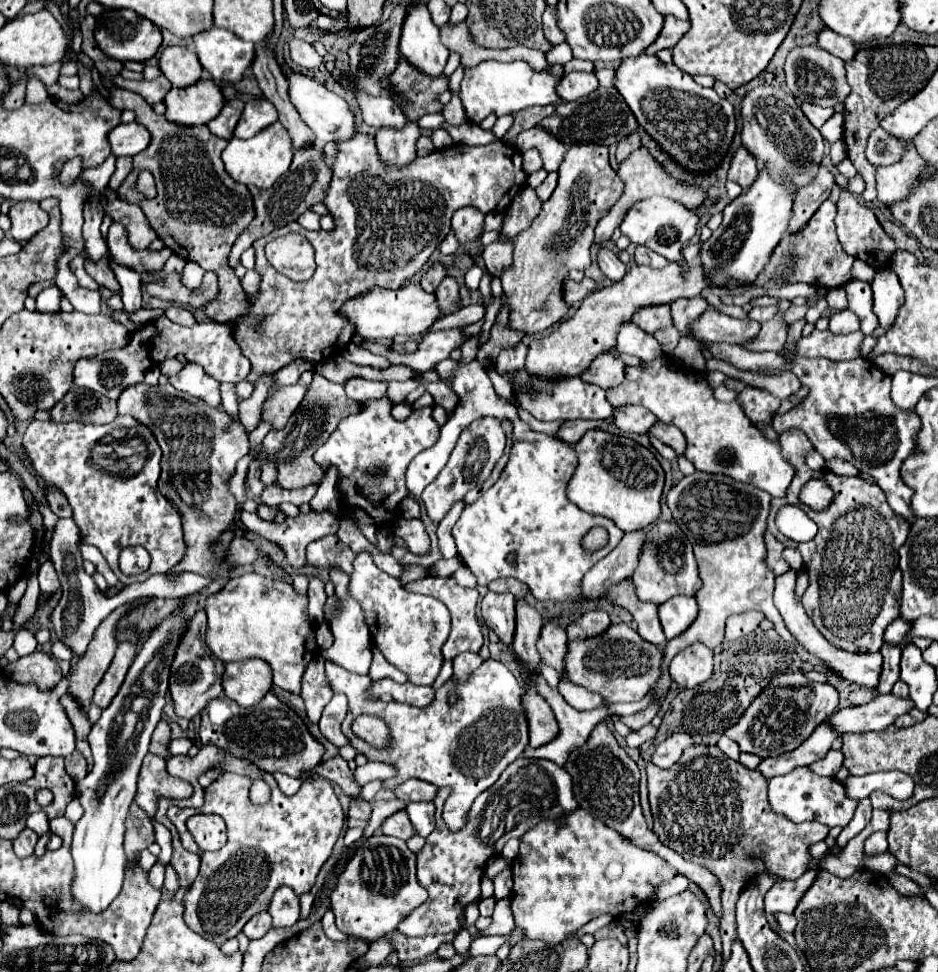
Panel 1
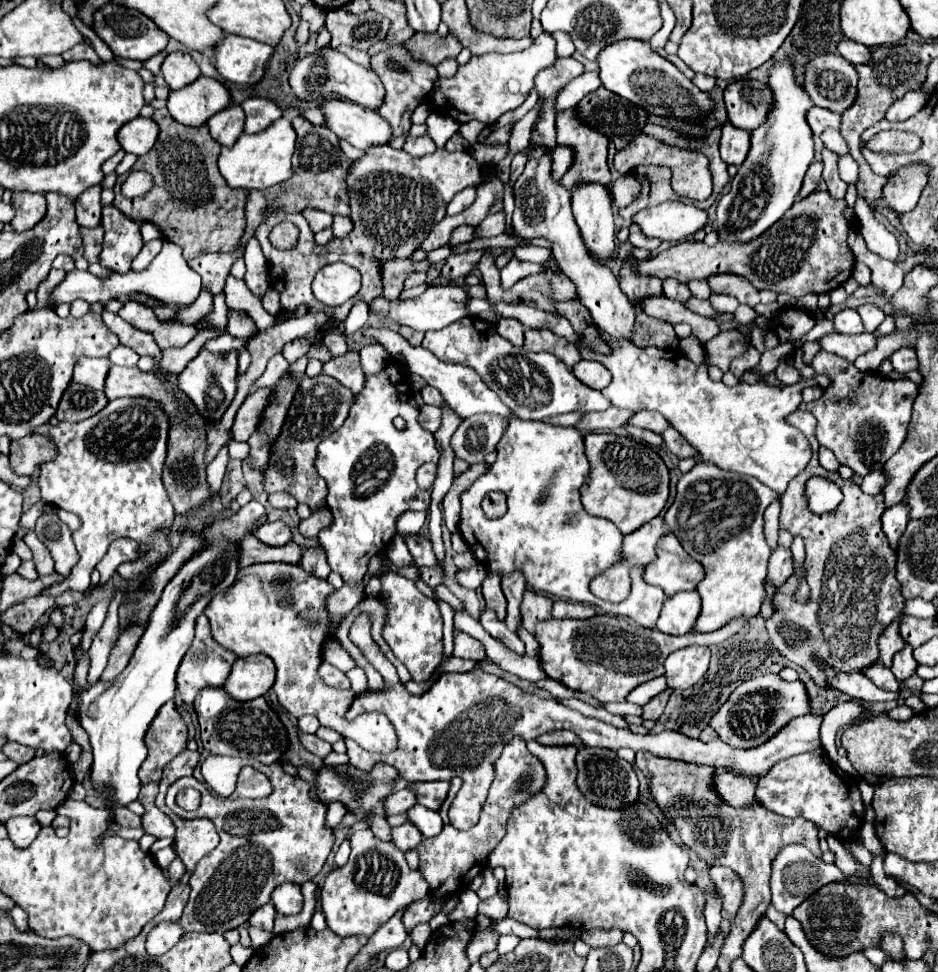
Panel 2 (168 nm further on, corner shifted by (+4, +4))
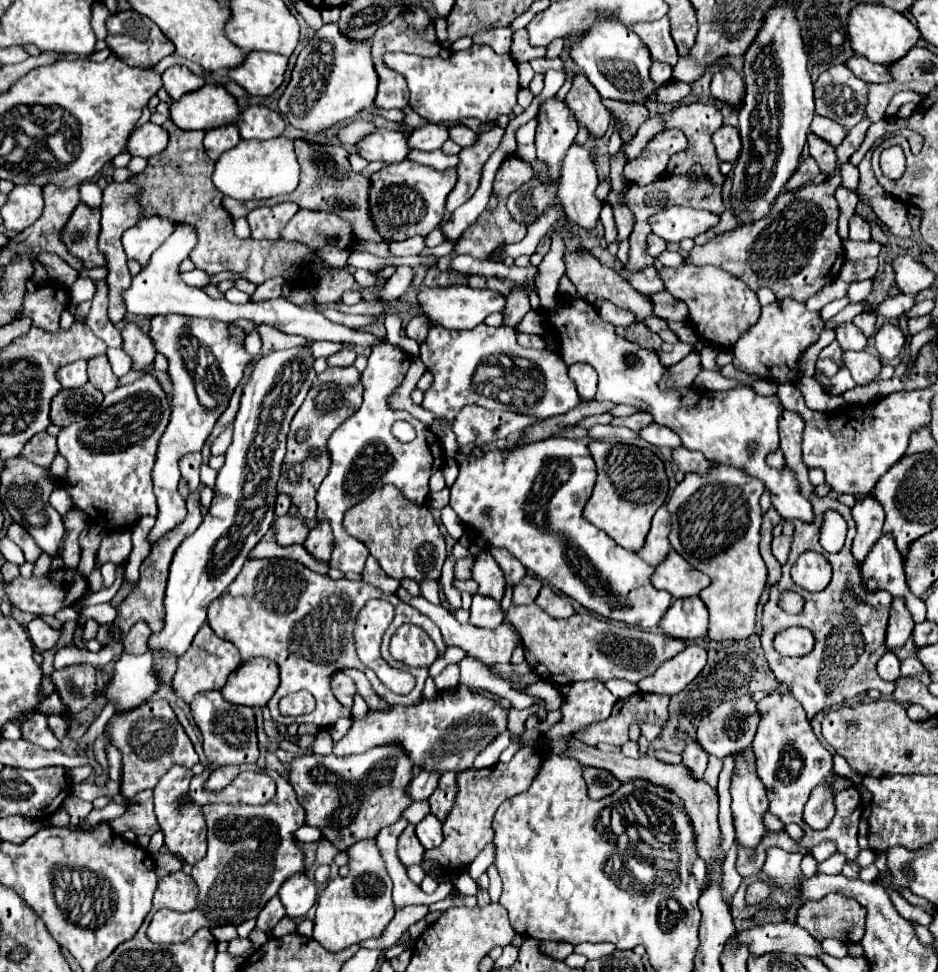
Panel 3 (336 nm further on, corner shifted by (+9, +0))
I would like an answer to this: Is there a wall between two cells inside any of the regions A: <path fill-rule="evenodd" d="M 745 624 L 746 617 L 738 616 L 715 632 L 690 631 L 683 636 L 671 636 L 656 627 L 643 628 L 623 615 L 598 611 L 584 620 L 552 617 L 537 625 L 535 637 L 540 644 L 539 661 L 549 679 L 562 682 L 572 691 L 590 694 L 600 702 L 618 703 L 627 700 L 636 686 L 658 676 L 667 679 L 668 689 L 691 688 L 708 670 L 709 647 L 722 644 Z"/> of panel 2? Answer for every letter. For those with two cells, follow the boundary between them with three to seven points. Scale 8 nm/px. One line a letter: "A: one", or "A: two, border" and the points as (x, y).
A: two, border (708, 647), (706, 645), (692, 644), (674, 650), (664, 661), (663, 675)

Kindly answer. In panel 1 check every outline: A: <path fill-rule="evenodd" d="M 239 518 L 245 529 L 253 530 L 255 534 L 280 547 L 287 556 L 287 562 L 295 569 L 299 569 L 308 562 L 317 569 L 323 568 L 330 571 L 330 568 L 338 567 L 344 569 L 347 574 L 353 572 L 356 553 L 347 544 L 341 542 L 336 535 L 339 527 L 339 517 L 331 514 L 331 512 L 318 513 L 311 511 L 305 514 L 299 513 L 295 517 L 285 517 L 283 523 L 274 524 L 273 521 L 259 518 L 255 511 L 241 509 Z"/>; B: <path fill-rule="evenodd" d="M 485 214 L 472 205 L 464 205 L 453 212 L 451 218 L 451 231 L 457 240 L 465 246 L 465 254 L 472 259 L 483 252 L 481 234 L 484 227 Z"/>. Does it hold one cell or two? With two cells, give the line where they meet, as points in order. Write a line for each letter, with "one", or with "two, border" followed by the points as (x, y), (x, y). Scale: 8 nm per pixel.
A: two, border (335, 535), (327, 534), (314, 539), (304, 550), (307, 561)
B: one

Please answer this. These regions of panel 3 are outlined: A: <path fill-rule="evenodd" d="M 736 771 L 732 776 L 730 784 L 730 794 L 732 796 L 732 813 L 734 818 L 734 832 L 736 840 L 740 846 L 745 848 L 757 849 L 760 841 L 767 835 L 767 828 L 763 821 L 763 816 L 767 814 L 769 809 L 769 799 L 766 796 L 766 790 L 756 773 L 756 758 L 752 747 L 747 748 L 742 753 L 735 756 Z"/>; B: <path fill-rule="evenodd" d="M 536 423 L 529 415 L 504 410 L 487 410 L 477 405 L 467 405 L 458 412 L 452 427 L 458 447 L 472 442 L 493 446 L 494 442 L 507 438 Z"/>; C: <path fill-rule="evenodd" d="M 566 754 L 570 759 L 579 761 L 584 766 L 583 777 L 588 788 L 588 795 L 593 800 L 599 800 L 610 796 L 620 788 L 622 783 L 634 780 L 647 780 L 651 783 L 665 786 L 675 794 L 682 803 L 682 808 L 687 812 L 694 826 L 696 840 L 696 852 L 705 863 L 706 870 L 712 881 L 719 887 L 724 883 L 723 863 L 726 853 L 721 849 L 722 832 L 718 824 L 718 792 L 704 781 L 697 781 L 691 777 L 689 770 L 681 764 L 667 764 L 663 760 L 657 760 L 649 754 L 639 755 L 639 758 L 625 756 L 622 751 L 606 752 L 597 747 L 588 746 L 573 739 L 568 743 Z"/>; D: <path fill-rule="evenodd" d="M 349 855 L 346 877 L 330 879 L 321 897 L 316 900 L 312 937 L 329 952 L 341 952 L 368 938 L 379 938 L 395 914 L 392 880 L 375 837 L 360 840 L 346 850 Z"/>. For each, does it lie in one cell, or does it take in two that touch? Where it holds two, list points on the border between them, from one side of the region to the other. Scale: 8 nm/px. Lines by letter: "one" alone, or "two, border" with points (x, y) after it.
A: one
B: one
C: two, border (584, 767), (592, 766), (604, 769), (621, 783)
D: one

